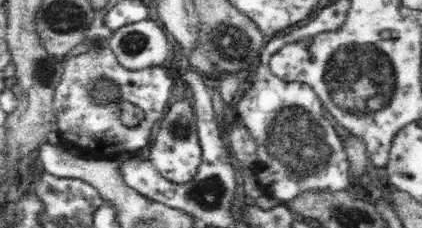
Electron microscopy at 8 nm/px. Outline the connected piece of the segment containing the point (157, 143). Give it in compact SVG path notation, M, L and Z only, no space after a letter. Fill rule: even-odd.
M182 97L171 103L154 134L156 137L154 137L154 143L150 145L148 159L156 166L160 175L176 184L191 180L201 162L201 145L199 144L193 99Z

